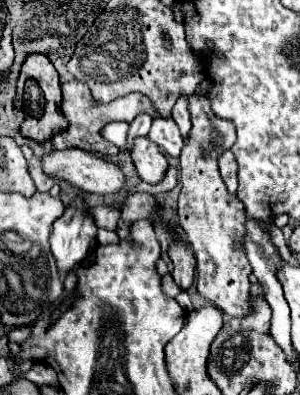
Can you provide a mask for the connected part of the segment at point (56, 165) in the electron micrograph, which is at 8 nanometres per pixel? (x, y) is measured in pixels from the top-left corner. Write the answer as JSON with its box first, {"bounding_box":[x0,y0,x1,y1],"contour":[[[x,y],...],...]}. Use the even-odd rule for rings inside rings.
{"bounding_box":[43,147,123,195],"contour":[[[75,147],[43,155],[43,173],[97,195],[117,193],[123,187],[123,173],[115,163]]]}

